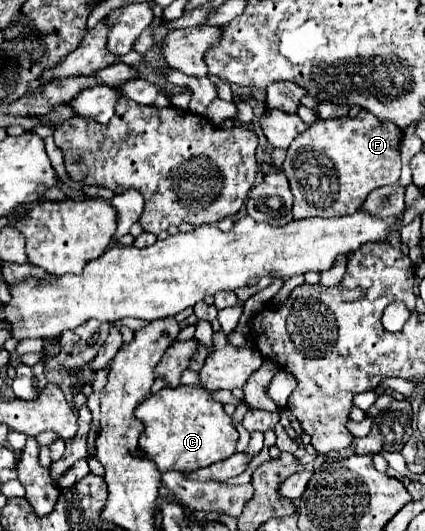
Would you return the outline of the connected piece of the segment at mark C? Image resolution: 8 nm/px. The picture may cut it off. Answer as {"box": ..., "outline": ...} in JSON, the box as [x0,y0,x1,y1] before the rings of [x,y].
{"box":[134,384,238,472],"outline":[[[182,384],[178,388],[162,388],[134,410],[134,418],[144,426],[138,450],[142,450],[160,472],[192,472],[226,460],[236,452],[238,432],[232,426],[232,418],[202,386]]]}

